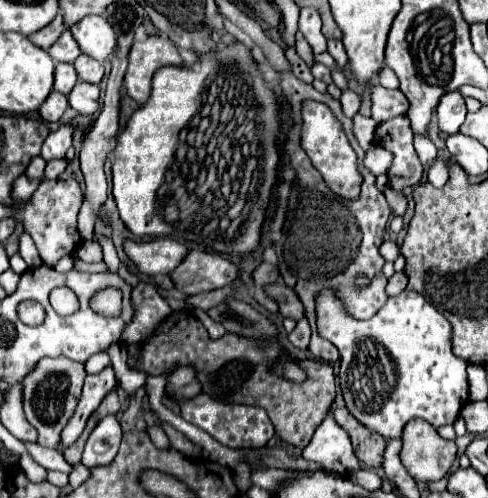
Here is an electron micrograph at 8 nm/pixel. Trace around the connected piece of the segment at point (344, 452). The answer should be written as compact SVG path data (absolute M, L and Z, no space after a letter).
M332 414L324 418L324 422L316 428L312 442L304 448L302 456L312 462L320 462L320 466L328 472L332 468L340 468L338 472L348 476L360 468L358 458L354 456L350 436L336 424Z

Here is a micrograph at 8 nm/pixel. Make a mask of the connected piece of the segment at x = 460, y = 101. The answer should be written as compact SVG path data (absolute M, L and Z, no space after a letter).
M450 92L448 96L442 96L436 107L436 114L440 130L444 134L456 134L466 116L464 98L458 92Z

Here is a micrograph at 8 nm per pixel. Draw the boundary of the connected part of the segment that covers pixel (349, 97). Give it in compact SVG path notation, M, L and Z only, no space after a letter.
M343 91L340 102L342 105L342 110L347 117L353 118L358 112L361 105L361 99L362 95L360 94L353 91Z

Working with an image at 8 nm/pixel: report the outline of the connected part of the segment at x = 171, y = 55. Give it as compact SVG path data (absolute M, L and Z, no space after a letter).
M148 36L146 42L134 42L128 56L128 70L124 76L128 96L140 104L150 98L150 82L162 66L184 66L178 48L160 36Z

